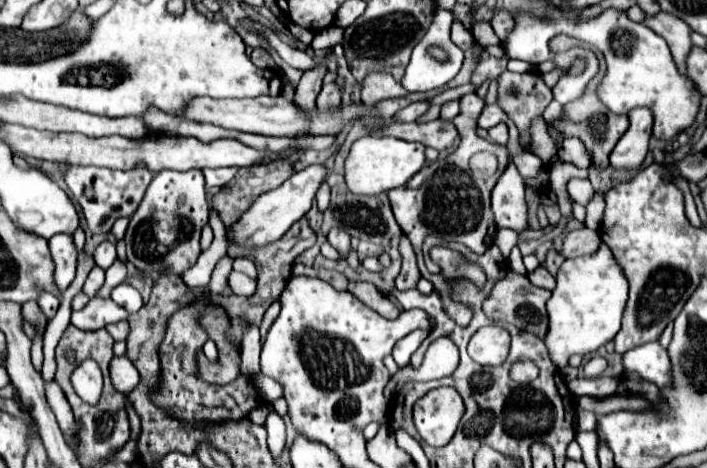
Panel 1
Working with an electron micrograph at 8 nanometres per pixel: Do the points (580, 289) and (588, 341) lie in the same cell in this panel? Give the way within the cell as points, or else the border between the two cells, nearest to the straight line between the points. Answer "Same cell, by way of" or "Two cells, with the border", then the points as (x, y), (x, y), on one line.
Same cell, by way of (586, 315)

